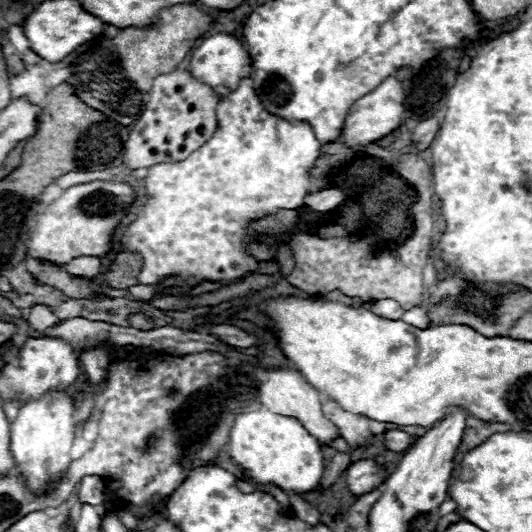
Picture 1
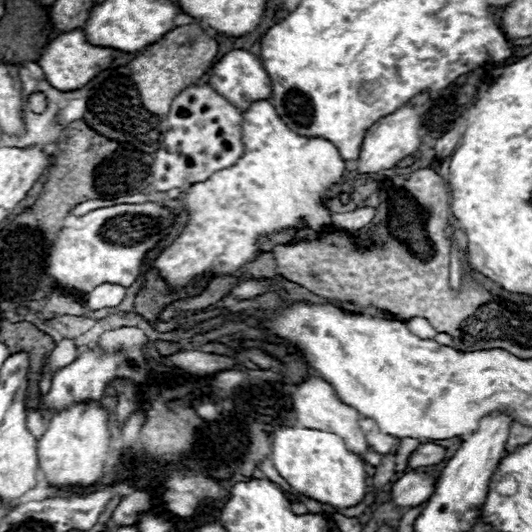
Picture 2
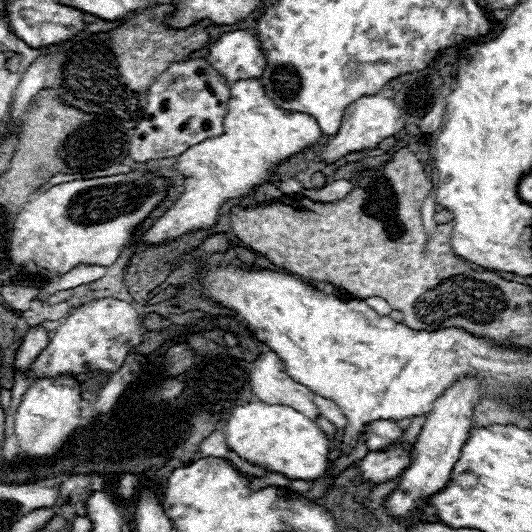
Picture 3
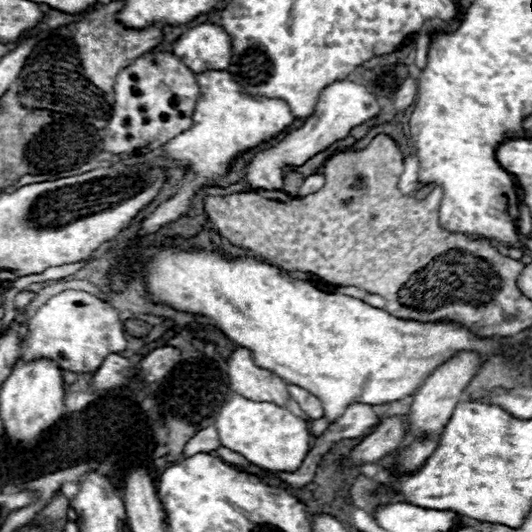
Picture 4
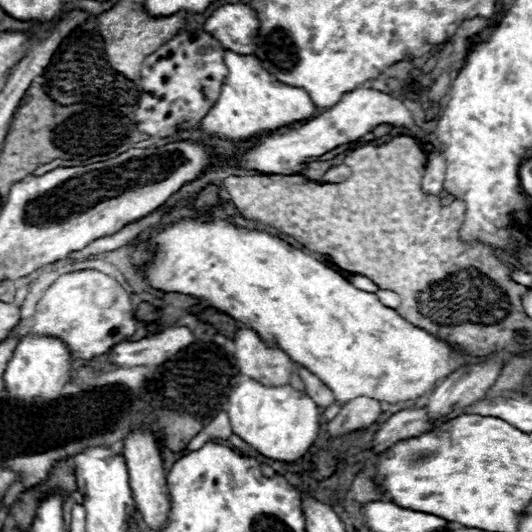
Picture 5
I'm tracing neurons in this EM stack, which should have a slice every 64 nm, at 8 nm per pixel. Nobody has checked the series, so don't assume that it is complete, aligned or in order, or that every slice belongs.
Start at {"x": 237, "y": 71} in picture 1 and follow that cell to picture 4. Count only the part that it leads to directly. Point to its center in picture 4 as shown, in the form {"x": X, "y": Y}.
{"x": 207, "y": 48}

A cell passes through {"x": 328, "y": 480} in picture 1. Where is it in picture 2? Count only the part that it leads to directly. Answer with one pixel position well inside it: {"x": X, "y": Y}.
{"x": 386, "y": 472}

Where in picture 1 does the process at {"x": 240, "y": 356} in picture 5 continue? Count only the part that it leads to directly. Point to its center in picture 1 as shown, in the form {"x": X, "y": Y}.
{"x": 284, "y": 391}

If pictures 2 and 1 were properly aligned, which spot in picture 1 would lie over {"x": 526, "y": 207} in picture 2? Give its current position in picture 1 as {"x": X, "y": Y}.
{"x": 511, "y": 193}

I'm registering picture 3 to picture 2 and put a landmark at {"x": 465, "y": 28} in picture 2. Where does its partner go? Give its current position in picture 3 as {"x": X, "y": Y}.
{"x": 442, "y": 4}

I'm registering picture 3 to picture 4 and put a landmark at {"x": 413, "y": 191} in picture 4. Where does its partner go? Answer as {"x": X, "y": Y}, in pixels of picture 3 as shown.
{"x": 433, "y": 211}

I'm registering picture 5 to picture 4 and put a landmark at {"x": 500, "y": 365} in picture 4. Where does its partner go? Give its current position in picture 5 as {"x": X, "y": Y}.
{"x": 509, "y": 382}

